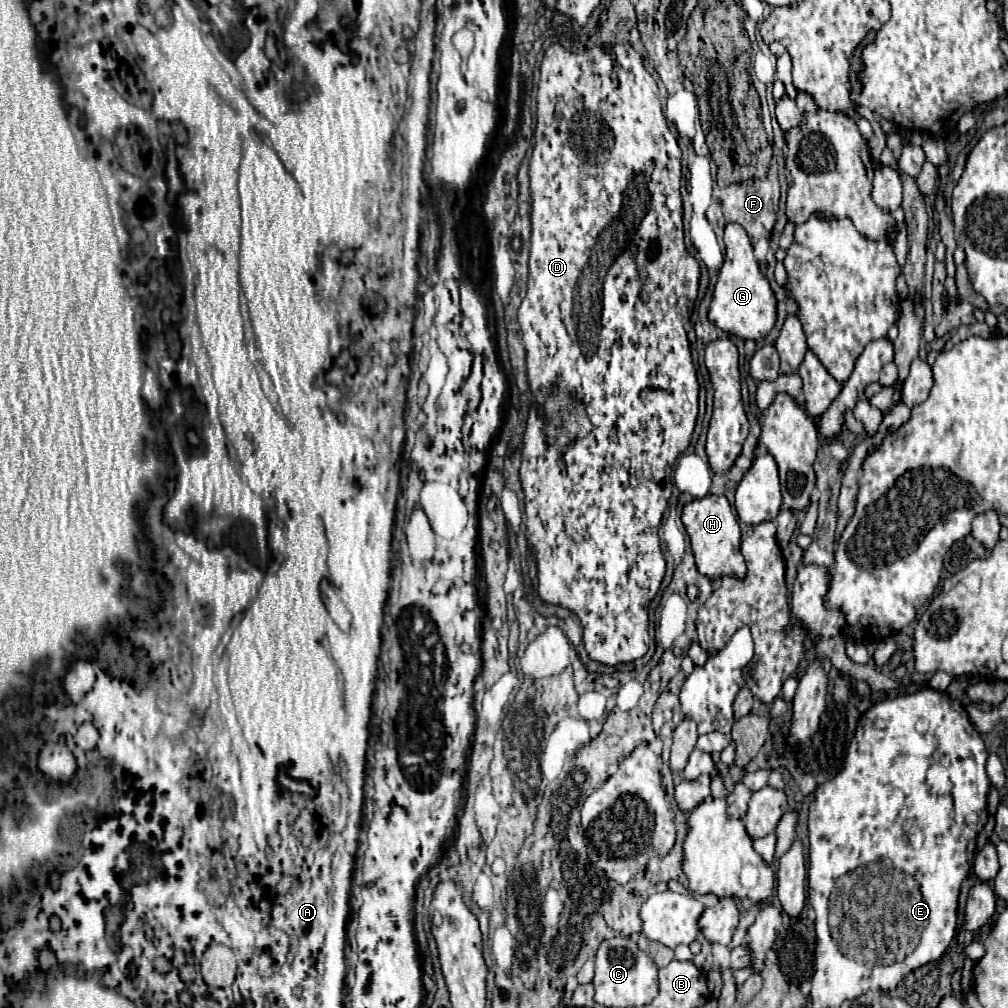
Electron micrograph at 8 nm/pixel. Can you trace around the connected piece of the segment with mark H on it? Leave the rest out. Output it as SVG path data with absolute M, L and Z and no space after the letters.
M707 495L703 499L693 499L683 507L681 521L685 525L685 531L691 541L691 549L697 561L697 569L711 577L723 577L723 575L735 575L745 577L745 559L741 555L741 529L733 515L733 509L723 495Z

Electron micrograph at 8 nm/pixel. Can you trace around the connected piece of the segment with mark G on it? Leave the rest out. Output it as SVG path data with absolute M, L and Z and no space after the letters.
M729 223L725 227L725 261L717 275L717 285L713 291L713 301L709 309L709 319L723 331L737 335L741 339L761 341L775 325L777 319L777 299L767 281L761 273L761 267L753 255L753 245L747 237L747 231L737 225Z

